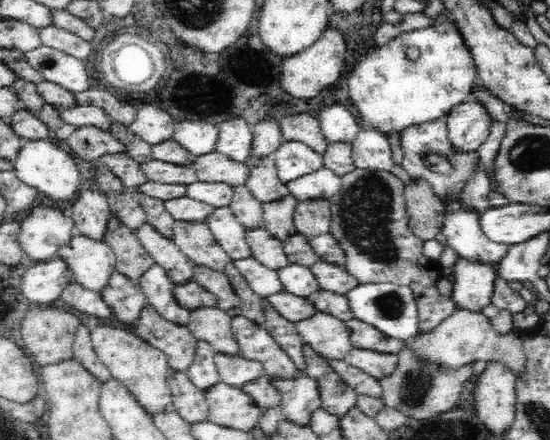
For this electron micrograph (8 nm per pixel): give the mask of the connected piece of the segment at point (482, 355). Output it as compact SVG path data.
M459 307L431 331L420 332L414 338L404 340L404 345L415 352L418 359L439 367L457 369L475 361L501 361L517 376L525 368L525 357L521 346L510 340L510 337L495 333L489 318L482 311L469 311Z

